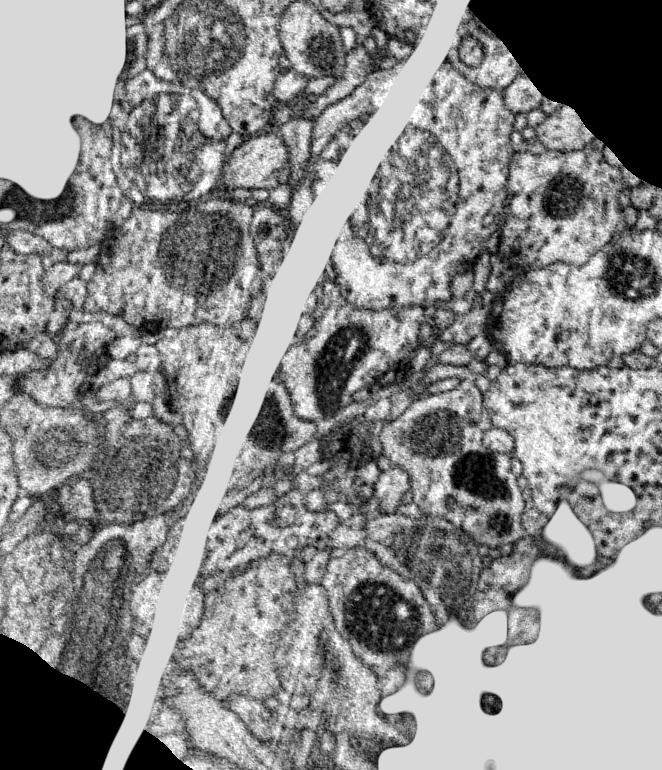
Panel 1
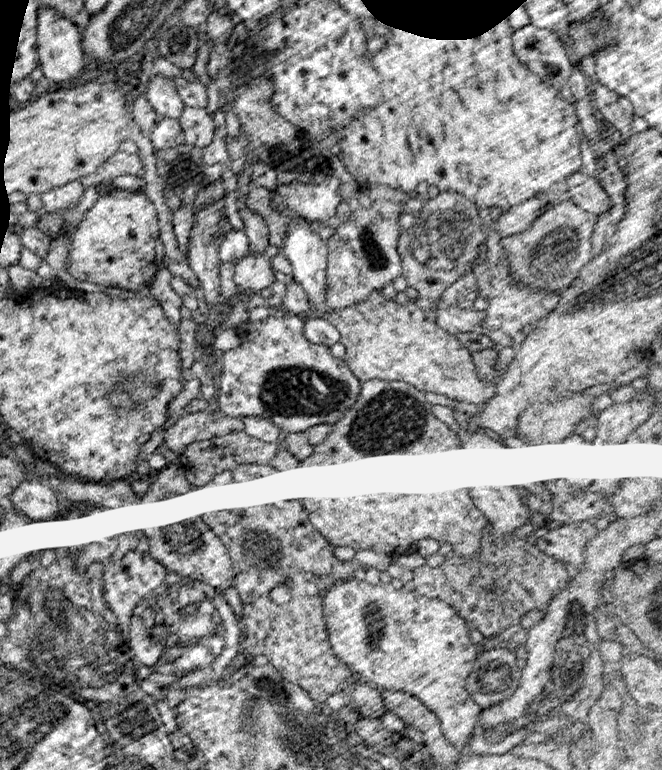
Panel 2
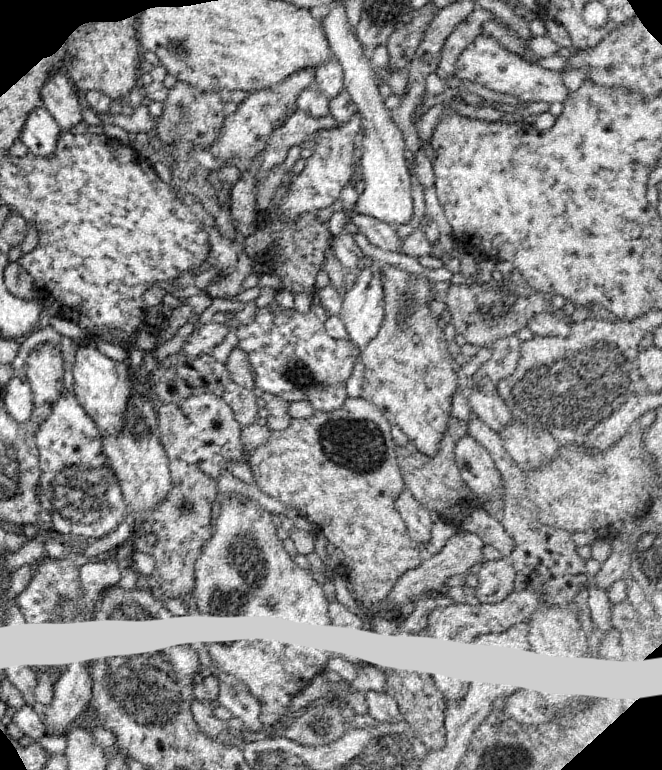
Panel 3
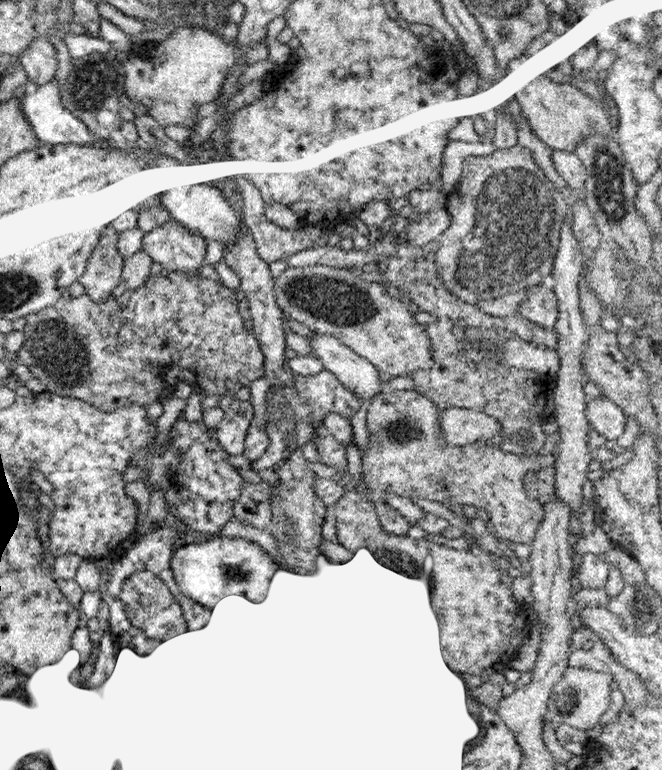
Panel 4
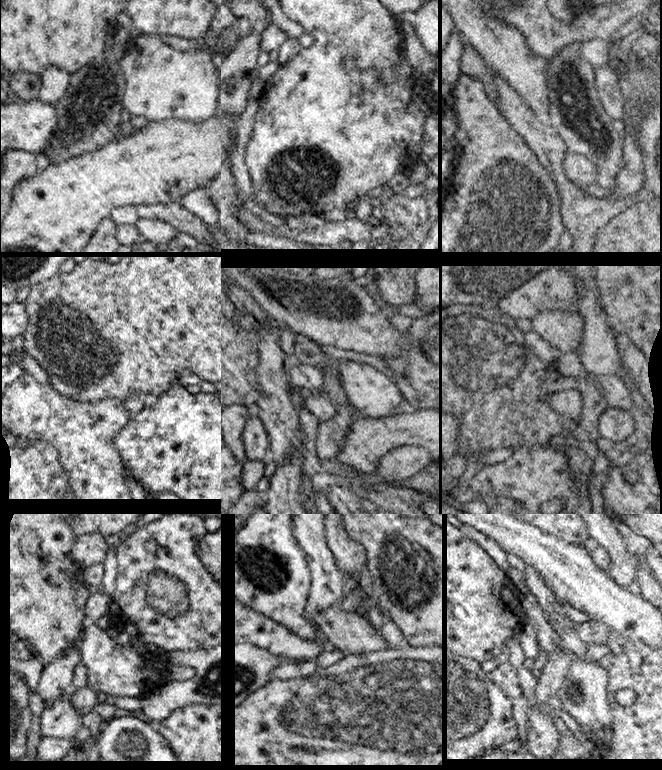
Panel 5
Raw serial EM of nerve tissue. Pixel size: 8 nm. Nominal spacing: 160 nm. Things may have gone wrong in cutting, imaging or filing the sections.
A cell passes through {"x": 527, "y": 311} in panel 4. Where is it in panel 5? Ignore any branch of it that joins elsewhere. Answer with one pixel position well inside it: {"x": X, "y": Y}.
{"x": 565, "y": 333}

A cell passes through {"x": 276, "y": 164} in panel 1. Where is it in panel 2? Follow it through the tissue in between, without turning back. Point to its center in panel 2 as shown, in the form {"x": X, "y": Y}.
{"x": 173, "y": 532}

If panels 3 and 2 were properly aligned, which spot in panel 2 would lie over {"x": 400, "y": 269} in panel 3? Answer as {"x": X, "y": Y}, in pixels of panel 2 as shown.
{"x": 335, "y": 254}

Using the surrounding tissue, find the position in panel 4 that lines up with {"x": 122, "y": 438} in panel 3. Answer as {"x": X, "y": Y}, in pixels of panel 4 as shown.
{"x": 239, "y": 589}

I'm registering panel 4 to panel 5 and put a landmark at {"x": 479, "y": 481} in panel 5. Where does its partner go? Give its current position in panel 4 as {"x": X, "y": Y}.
{"x": 485, "y": 482}

